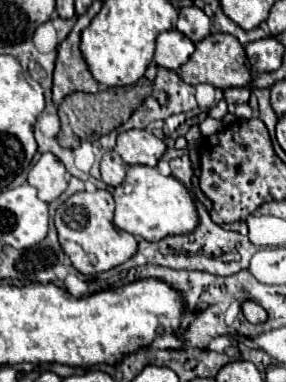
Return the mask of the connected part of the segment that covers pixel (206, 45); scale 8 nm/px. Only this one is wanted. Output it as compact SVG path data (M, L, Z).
M210 34L208 38L204 38L202 42L196 44L194 54L190 56L190 60L180 68L180 76L186 84L202 84L208 82L216 88L230 88L230 86L248 86L254 76L250 74L248 66L246 66L246 52L244 46L238 42L238 38L230 36L230 34Z

